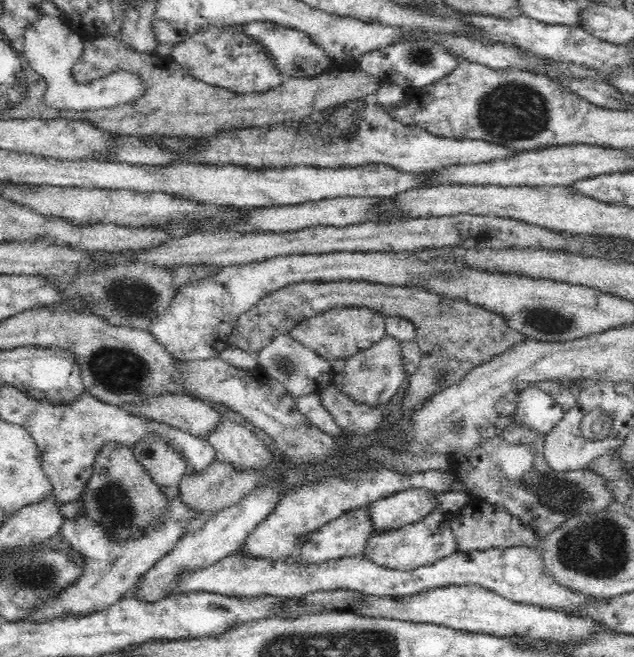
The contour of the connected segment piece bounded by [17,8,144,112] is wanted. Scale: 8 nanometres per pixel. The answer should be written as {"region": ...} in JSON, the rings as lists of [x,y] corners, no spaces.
{"region":[[[45,8],[40,10],[40,18],[26,28],[17,46],[26,64],[44,77],[46,88],[42,107],[45,111],[73,112],[114,108],[132,102],[144,90],[144,83],[140,81],[140,77],[128,71],[114,71],[90,82],[78,82],[74,78],[73,68],[81,59],[84,50],[83,40],[64,20],[56,15],[50,15]]]}

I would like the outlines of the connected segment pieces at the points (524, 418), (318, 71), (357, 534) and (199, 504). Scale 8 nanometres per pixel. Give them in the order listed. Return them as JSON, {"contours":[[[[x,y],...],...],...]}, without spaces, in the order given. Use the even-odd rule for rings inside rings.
{"contours":[[[[530,384],[517,395],[515,404],[515,422],[526,423],[532,430],[539,430],[544,434],[554,429],[565,413],[547,392]]],[[[267,23],[243,26],[242,31],[264,47],[264,52],[268,53],[268,60],[272,65],[276,65],[276,72],[280,73],[280,76],[312,78],[319,77],[331,69],[330,57],[320,49],[320,46],[314,44],[306,33]]],[[[370,504],[360,508],[352,508],[352,510],[344,512],[342,516],[324,524],[323,527],[317,528],[311,534],[311,540],[306,541],[296,551],[295,558],[299,559],[299,562],[320,563],[326,562],[328,559],[363,555],[369,538],[375,532],[373,522],[371,522],[372,517],[369,513],[371,508],[369,506]]],[[[216,458],[210,466],[206,466],[204,470],[198,473],[189,472],[179,482],[179,493],[186,506],[189,506],[196,512],[213,512],[214,510],[222,510],[226,506],[232,506],[233,503],[240,502],[246,494],[250,494],[264,473],[264,469],[257,467],[254,470],[251,467],[238,467],[231,462],[224,462]]]]}

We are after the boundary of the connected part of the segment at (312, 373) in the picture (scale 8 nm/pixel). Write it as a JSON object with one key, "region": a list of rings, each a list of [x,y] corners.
{"region":[[[290,333],[278,334],[263,350],[258,354],[258,368],[264,375],[280,382],[292,396],[301,397],[312,393],[321,393],[333,384],[334,368],[332,362],[322,358],[315,351],[303,346],[294,339]]]}

